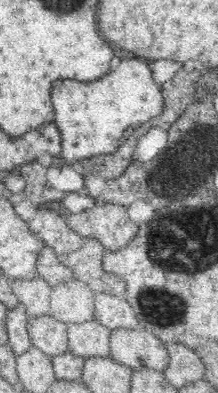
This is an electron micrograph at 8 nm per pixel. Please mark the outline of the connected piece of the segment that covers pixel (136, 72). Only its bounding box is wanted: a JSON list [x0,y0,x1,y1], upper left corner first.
[50,58,162,162]

